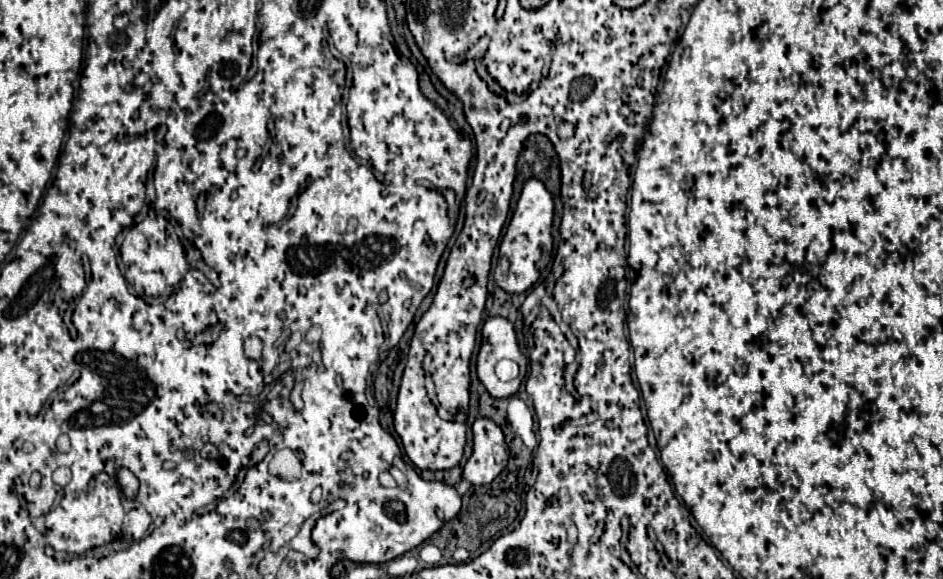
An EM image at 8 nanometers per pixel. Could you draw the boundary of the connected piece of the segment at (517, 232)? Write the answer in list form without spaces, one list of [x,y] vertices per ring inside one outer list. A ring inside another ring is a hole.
[[[529,178],[523,186],[523,192],[517,200],[515,212],[511,216],[511,222],[507,226],[507,232],[501,240],[501,250],[503,256],[509,258],[509,272],[507,274],[495,274],[495,282],[505,290],[505,292],[525,292],[529,290],[537,280],[539,280],[539,270],[537,270],[537,260],[542,257],[542,249],[552,249],[553,236],[551,234],[554,208],[553,198],[543,186],[543,182]]]

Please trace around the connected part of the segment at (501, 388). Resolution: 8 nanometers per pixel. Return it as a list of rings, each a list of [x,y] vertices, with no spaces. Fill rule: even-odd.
[[[491,316],[483,324],[483,340],[477,358],[477,376],[487,392],[495,398],[511,398],[527,373],[528,358],[519,350],[515,328],[507,318]],[[503,358],[511,358],[519,364],[519,376],[511,382],[499,382],[495,376],[495,364]]]

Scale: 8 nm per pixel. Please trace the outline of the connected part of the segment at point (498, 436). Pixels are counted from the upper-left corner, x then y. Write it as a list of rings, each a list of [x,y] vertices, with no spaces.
[[[491,418],[473,422],[473,454],[465,464],[465,478],[471,484],[493,482],[507,466],[509,446],[503,430]]]

